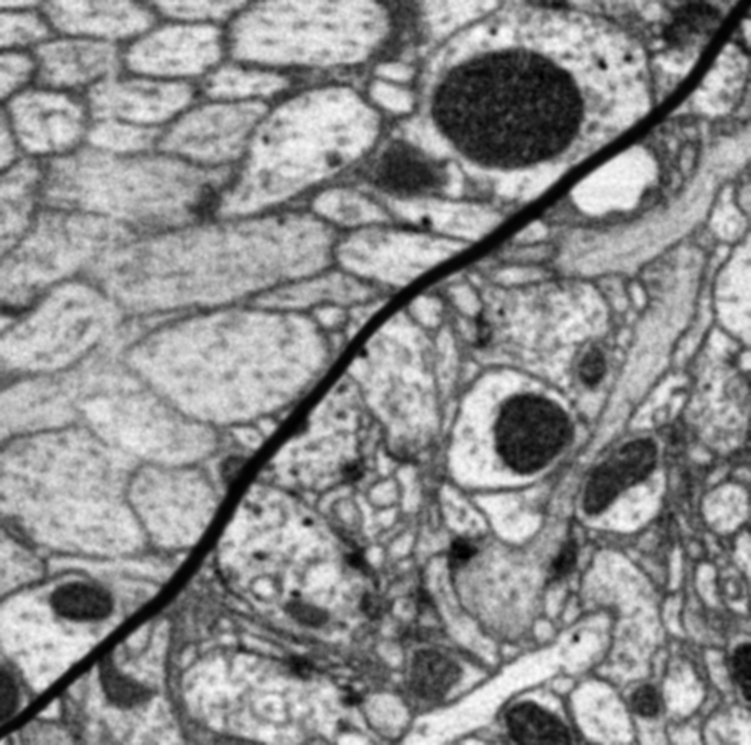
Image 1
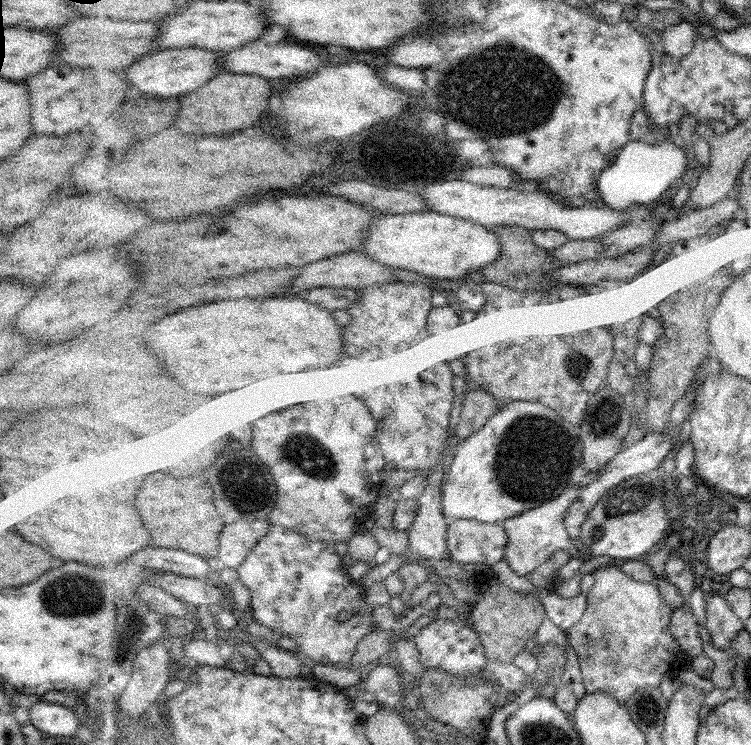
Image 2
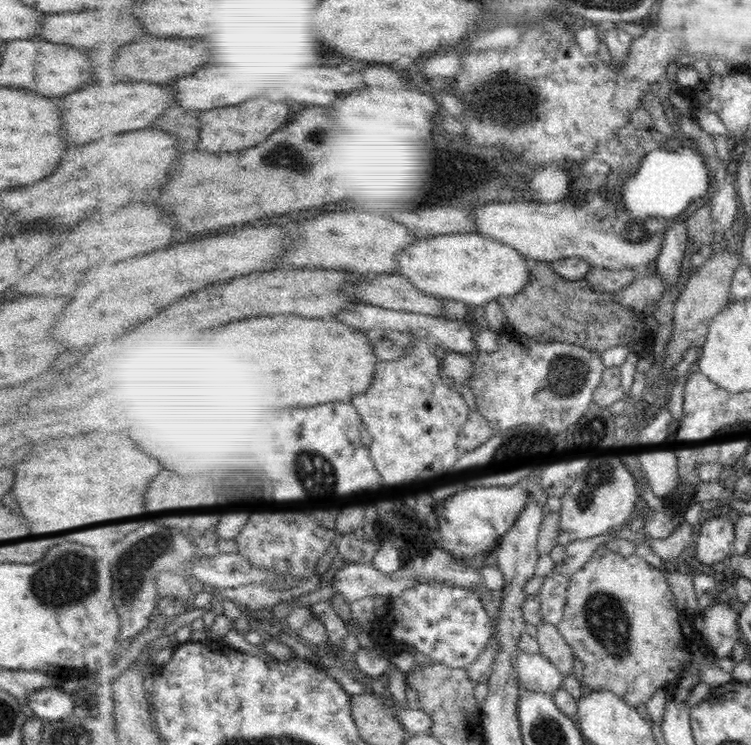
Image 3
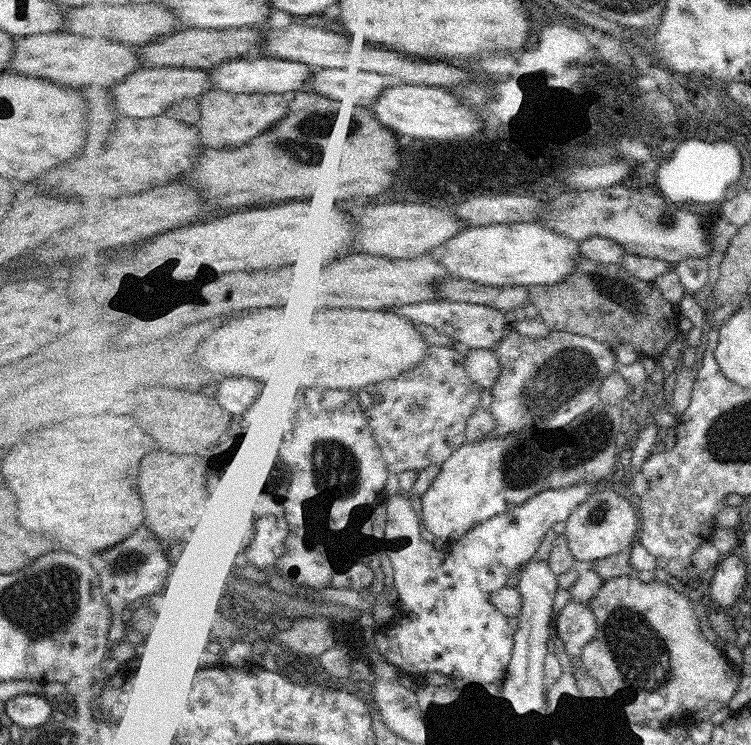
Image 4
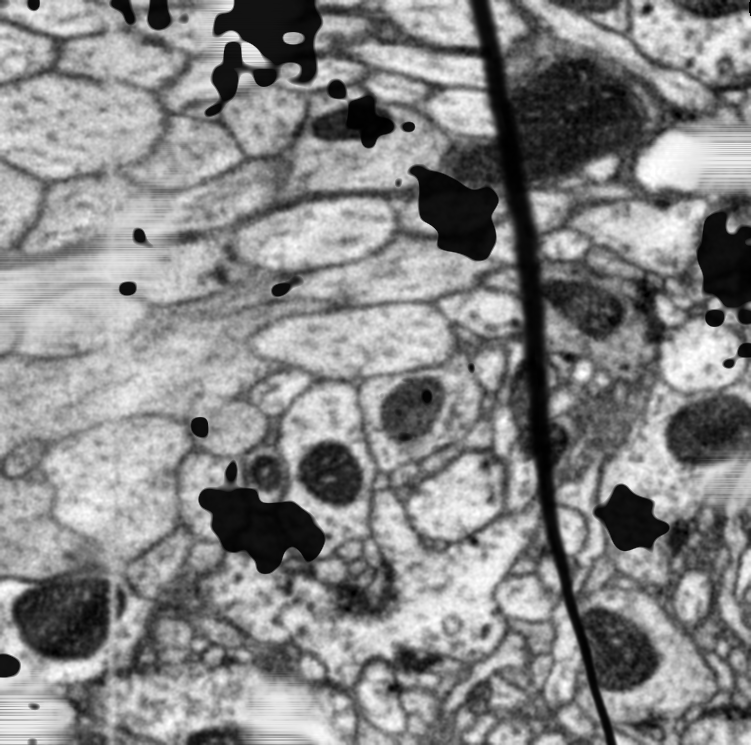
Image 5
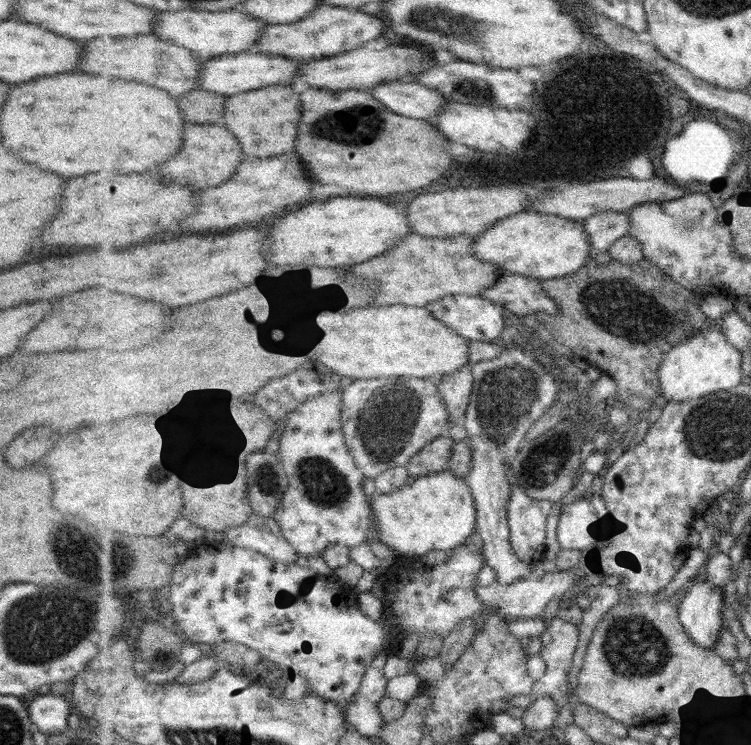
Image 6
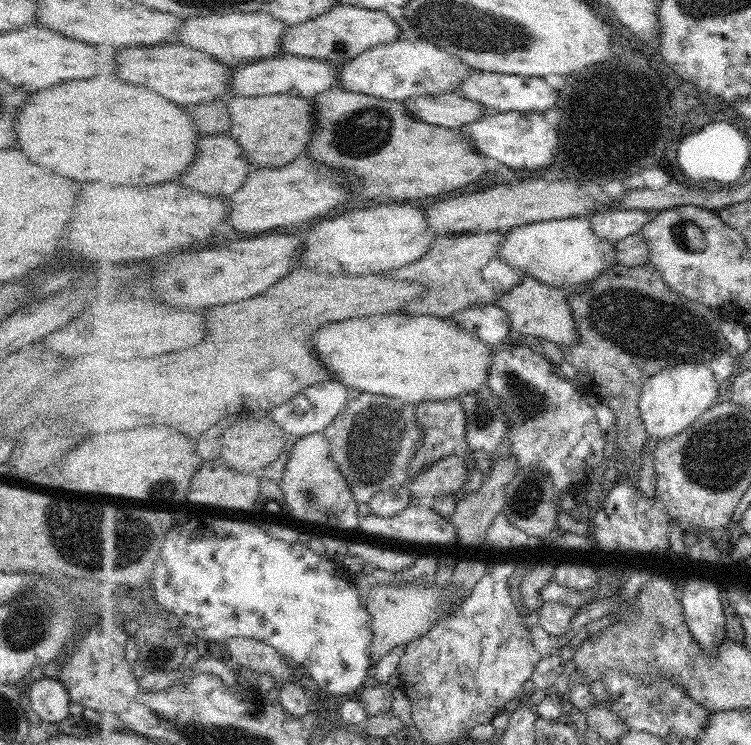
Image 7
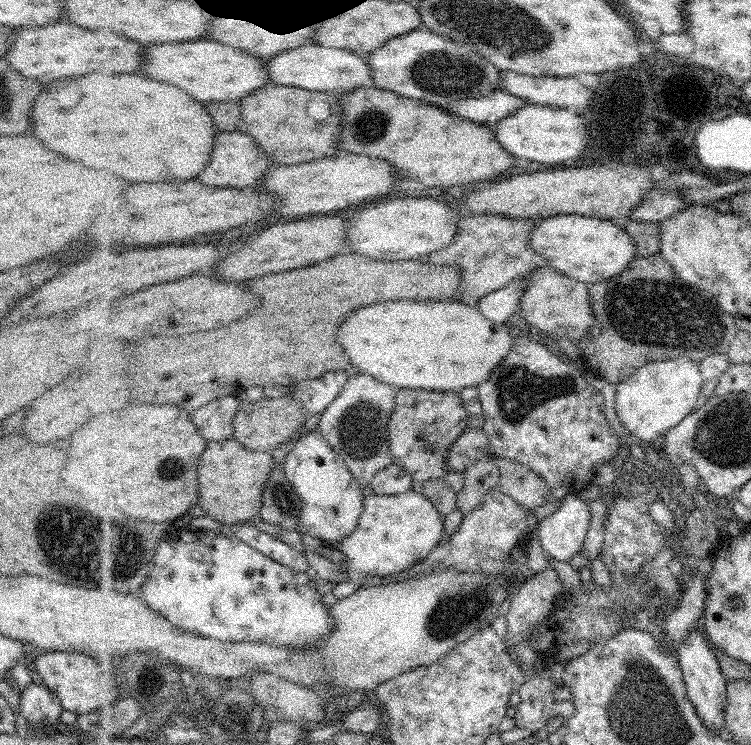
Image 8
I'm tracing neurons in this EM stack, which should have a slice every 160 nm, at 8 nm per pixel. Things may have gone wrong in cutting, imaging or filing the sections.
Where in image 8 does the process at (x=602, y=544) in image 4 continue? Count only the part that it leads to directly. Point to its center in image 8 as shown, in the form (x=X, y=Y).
(x=564, y=533)

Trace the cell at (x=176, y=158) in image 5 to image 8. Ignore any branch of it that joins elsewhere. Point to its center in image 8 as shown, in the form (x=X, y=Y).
(x=239, y=162)

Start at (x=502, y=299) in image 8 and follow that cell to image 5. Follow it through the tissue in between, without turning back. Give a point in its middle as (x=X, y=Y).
(x=494, y=314)

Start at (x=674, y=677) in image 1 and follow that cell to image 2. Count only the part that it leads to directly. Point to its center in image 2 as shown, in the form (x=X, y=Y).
(x=683, y=723)

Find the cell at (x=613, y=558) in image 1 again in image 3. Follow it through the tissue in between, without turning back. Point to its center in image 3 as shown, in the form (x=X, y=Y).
(x=621, y=617)

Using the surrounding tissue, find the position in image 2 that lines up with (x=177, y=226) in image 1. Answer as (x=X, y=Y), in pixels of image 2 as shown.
(x=168, y=211)

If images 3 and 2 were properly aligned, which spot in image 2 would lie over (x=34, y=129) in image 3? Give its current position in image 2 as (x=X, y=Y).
(x=28, y=109)

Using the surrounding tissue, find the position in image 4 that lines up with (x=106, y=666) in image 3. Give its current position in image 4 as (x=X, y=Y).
(x=86, y=674)

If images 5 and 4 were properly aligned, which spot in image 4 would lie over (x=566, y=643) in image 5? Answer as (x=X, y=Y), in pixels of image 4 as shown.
(x=574, y=650)

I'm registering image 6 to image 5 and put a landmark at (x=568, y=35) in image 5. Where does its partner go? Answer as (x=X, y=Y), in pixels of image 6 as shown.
(x=588, y=31)

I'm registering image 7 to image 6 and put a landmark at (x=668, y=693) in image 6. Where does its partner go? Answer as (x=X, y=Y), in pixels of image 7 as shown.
(x=671, y=669)

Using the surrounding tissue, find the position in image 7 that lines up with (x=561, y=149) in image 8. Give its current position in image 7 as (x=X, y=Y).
(x=560, y=155)

